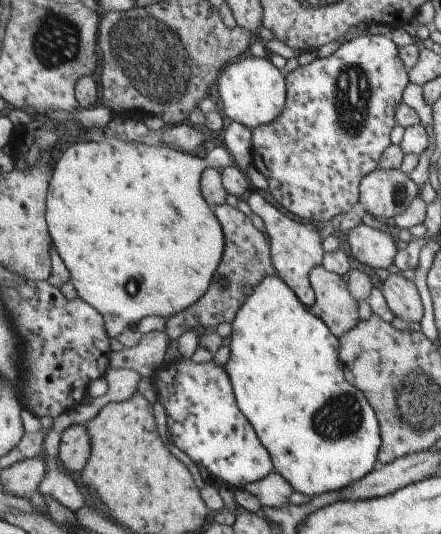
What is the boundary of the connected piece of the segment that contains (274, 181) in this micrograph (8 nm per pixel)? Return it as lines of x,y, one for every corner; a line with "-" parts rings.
360,35
344,41
331,56
316,57
286,76
286,111
272,125
263,125
252,132
252,164
266,176
271,199
293,215
310,221
324,223
338,214
352,214
364,177
380,167
382,156
392,143
390,133
396,127
403,93
411,82
400,50
390,35

